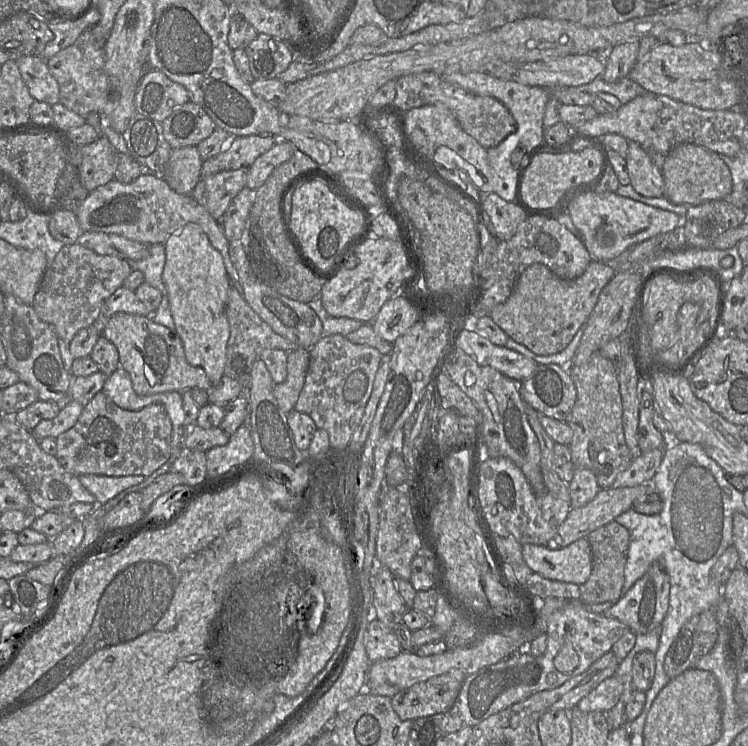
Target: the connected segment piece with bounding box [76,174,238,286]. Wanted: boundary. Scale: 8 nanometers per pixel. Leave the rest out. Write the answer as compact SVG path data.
M140 175L130 184L113 179L91 191L76 216L83 232L117 234L146 245L165 244L173 233L180 231L186 224L197 224L208 236L213 247L223 256L231 286L238 281L235 266L230 258L229 241L221 224L191 195L181 195L172 190L162 175Z

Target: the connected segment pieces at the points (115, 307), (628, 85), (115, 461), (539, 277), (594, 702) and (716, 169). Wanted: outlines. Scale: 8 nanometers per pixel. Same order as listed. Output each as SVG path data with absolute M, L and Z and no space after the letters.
M122 285L104 301L99 316L93 323L93 327L102 335L109 319L121 312L140 316L151 315L149 308L138 299L135 291Z
M598 75L592 82L574 87L577 91L598 96L611 105L615 110L646 91L637 83L625 77L615 83L607 83L602 75Z
M99 391L83 408L77 422L56 438L56 458L69 473L104 476L150 476L171 456L173 424L162 404L151 404L139 411L117 406Z
M591 260L581 276L564 280L541 263L528 266L517 279L512 293L490 311L491 319L514 341L537 355L561 352L592 313L602 289L616 274L612 263Z
M611 676L582 698L577 708L583 712L607 712L617 704L622 692L623 684L616 676Z
M684 143L674 147L666 155L661 173L664 179L664 197L674 204L698 205L724 200L732 192L732 176L721 156L695 144Z

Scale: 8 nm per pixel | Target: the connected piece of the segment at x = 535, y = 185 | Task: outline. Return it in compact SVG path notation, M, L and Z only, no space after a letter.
M584 141L579 143L579 147L583 149L564 153L543 152L532 159L521 183L521 197L528 206L558 209L567 194L590 184L598 177L601 171L600 152Z

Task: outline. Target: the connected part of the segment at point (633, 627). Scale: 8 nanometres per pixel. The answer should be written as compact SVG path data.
M654 563L619 601L602 614L624 623L636 635L647 634L661 626L668 610L669 594L669 577L659 563Z

